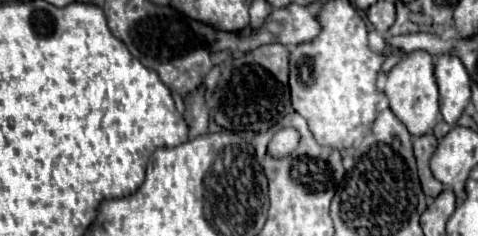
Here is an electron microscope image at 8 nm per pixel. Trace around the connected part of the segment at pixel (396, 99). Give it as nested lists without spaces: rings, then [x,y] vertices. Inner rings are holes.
[[[412,51],[406,59],[390,69],[384,83],[384,95],[388,97],[392,113],[406,125],[410,135],[426,135],[432,133],[438,121],[438,87],[434,79],[434,61],[426,51]]]

